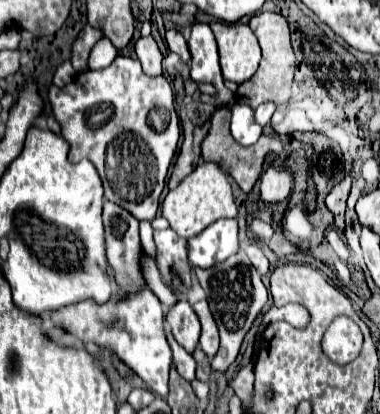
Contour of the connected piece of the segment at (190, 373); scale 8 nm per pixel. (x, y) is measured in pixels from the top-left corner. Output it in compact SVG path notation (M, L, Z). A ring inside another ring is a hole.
M167 330L166 333L167 340L169 340L169 346L173 350L173 366L177 368L177 372L187 380L195 380L195 360L189 352L183 350L183 346L177 344L177 340L173 338L173 334Z

